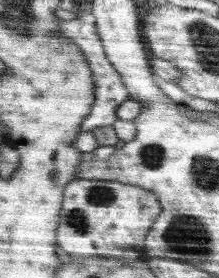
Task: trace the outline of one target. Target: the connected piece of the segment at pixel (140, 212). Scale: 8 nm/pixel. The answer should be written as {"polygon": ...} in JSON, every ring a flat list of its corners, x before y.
{"polygon":[[76,178,66,187,62,200,61,224,58,228,61,248,75,258,118,258,123,262,147,260,143,240,153,226,162,205,150,189,116,180,85,180]]}

